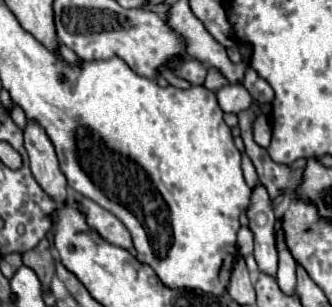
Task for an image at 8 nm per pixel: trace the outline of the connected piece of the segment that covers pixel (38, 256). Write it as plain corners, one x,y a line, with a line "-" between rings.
44,238
36,248
24,252
22,260
24,260
26,266
30,266
38,274
42,288
48,290
50,280
54,276
54,258
52,258
52,252
50,252
50,242

